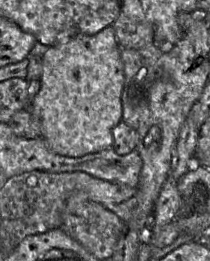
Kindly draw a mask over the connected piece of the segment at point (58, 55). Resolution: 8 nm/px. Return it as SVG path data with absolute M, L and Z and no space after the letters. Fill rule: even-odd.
M107 26L94 35L78 34L62 44L49 47L42 58L41 87L30 111L48 148L68 157L81 157L112 148L112 129L122 120L124 86L124 65L113 27Z

